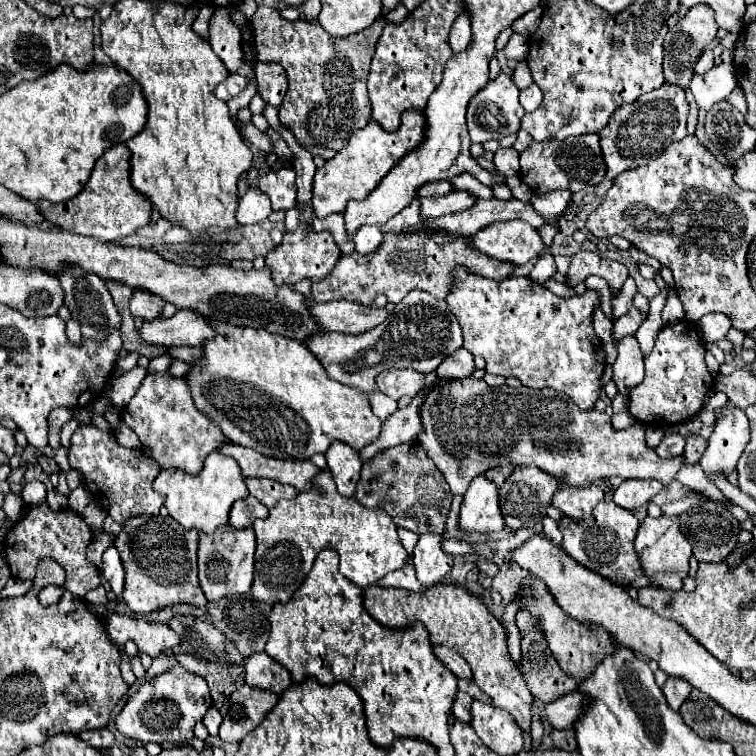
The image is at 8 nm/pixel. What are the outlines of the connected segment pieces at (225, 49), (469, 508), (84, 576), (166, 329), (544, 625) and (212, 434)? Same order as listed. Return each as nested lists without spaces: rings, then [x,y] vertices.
[[[235,5],[215,9],[213,17],[209,19],[209,43],[215,55],[225,63],[225,67],[229,67],[229,73],[245,75],[247,81],[255,83],[255,89],[259,95],[259,85],[255,81],[253,67],[243,59],[241,31],[239,31],[239,25],[231,17],[233,11],[235,11]]]
[[[477,475],[469,489],[463,495],[459,527],[463,531],[501,531],[505,527],[501,507],[499,507],[499,489],[485,475]]]
[[[31,505],[27,509],[25,519],[17,521],[5,535],[3,553],[5,553],[7,565],[11,569],[11,575],[15,579],[22,580],[34,579],[39,559],[45,559],[45,557],[55,559],[67,573],[67,589],[77,597],[85,597],[85,593],[89,589],[101,585],[99,569],[95,565],[91,565],[85,557],[91,537],[93,537],[93,533],[91,533],[89,525],[73,509],[53,511],[47,505]]]
[[[177,311],[171,319],[153,319],[153,323],[143,323],[137,329],[139,337],[149,345],[159,347],[197,347],[205,339],[211,339],[213,329],[209,319],[197,315],[195,311]]]
[[[525,577],[525,579],[521,579],[517,583],[515,595],[517,595],[519,609],[525,609],[533,617],[537,617],[537,623],[539,623],[541,631],[545,633],[545,639],[551,645],[551,653],[555,655],[559,667],[567,675],[575,677],[577,681],[587,679],[595,671],[595,667],[607,655],[613,653],[613,647],[611,647],[613,639],[611,639],[611,635],[607,635],[607,631],[603,631],[601,627],[587,627],[587,625],[571,619],[567,613],[563,613],[543,581],[537,581],[535,577]]]
[[[149,373],[123,409],[121,419],[151,449],[151,457],[161,467],[179,467],[187,473],[201,471],[203,459],[227,439],[213,421],[195,409],[185,379],[175,379],[167,373]]]

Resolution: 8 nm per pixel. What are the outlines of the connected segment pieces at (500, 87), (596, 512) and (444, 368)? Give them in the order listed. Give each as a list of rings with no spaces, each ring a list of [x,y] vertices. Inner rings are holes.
[[[501,71],[497,79],[489,81],[475,97],[471,97],[471,103],[467,107],[467,127],[469,127],[471,143],[485,143],[489,139],[499,141],[509,133],[517,133],[523,115],[525,109],[519,103],[519,89],[513,83],[513,77]]]
[[[601,501],[593,509],[591,517],[575,521],[563,515],[557,527],[563,533],[561,547],[583,567],[593,569],[599,575],[603,575],[605,579],[611,579],[619,585],[631,585],[631,581],[643,575],[643,565],[639,565],[639,557],[635,555],[635,547],[633,547],[633,539],[635,539],[639,521],[635,519],[631,511],[617,507],[615,503]]]
[[[459,349],[455,353],[451,353],[437,369],[437,377],[449,377],[449,379],[463,379],[469,377],[475,371],[475,363],[473,357],[467,349]]]

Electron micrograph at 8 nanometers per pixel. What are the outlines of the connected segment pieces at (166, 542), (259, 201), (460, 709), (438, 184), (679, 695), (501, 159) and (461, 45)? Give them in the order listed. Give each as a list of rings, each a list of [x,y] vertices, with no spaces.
[[[137,515],[123,525],[113,545],[125,569],[125,591],[121,599],[135,615],[173,603],[205,607],[207,599],[197,579],[197,539],[197,531],[183,531],[169,515]]]
[[[251,187],[245,197],[239,201],[237,209],[237,223],[239,225],[253,225],[263,223],[271,213],[271,203],[265,193],[261,193],[257,187]]]
[[[459,691],[459,693],[457,693],[455,703],[453,703],[453,711],[455,711],[455,717],[457,717],[459,721],[469,723],[469,715],[471,715],[471,703],[473,703],[473,699],[471,699],[467,693],[463,693],[463,691]]]
[[[433,181],[433,183],[423,185],[417,193],[421,197],[435,197],[435,195],[447,195],[447,193],[451,193],[451,189],[453,189],[453,185],[449,181]]]
[[[669,677],[665,687],[663,687],[663,693],[671,705],[673,711],[679,711],[679,707],[685,703],[687,695],[691,693],[691,685],[685,681],[685,679],[677,679],[677,677]]]
[[[499,149],[493,157],[493,163],[497,167],[497,173],[501,173],[503,177],[511,177],[511,175],[519,175],[519,153],[515,149]]]
[[[463,13],[451,27],[451,45],[455,47],[455,53],[463,51],[471,41],[471,23],[469,21],[471,21],[471,15]]]

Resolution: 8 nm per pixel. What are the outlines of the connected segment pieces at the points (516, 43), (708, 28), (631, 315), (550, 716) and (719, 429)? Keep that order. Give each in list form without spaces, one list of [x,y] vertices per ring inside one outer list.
[[[515,33],[511,35],[509,43],[505,45],[505,55],[507,59],[515,59],[515,61],[523,61],[527,57],[527,39],[523,37],[515,37]]]
[[[699,3],[695,7],[691,7],[687,11],[687,15],[665,35],[665,63],[663,63],[663,73],[665,79],[669,83],[681,85],[683,89],[689,87],[691,81],[691,73],[693,73],[693,65],[697,63],[697,59],[701,57],[701,53],[707,49],[707,45],[715,39],[717,35],[717,23],[715,23],[715,13],[711,11],[711,7],[707,7],[705,3]]]
[[[633,307],[629,313],[625,313],[623,317],[615,319],[615,323],[613,323],[613,333],[611,333],[613,345],[617,345],[619,339],[623,339],[623,337],[627,337],[627,335],[635,335],[637,327],[643,323],[641,313],[639,313],[639,315],[637,315],[637,313],[639,313],[639,311]]]
[[[569,693],[557,701],[551,701],[545,705],[545,715],[547,715],[547,723],[555,729],[567,729],[571,727],[579,715],[583,713],[583,695],[577,695],[575,693]]]
[[[727,403],[721,419],[715,425],[713,435],[709,437],[703,459],[699,461],[705,477],[727,477],[731,471],[735,471],[735,463],[739,461],[747,439],[751,439],[751,427],[747,423],[745,411]]]

